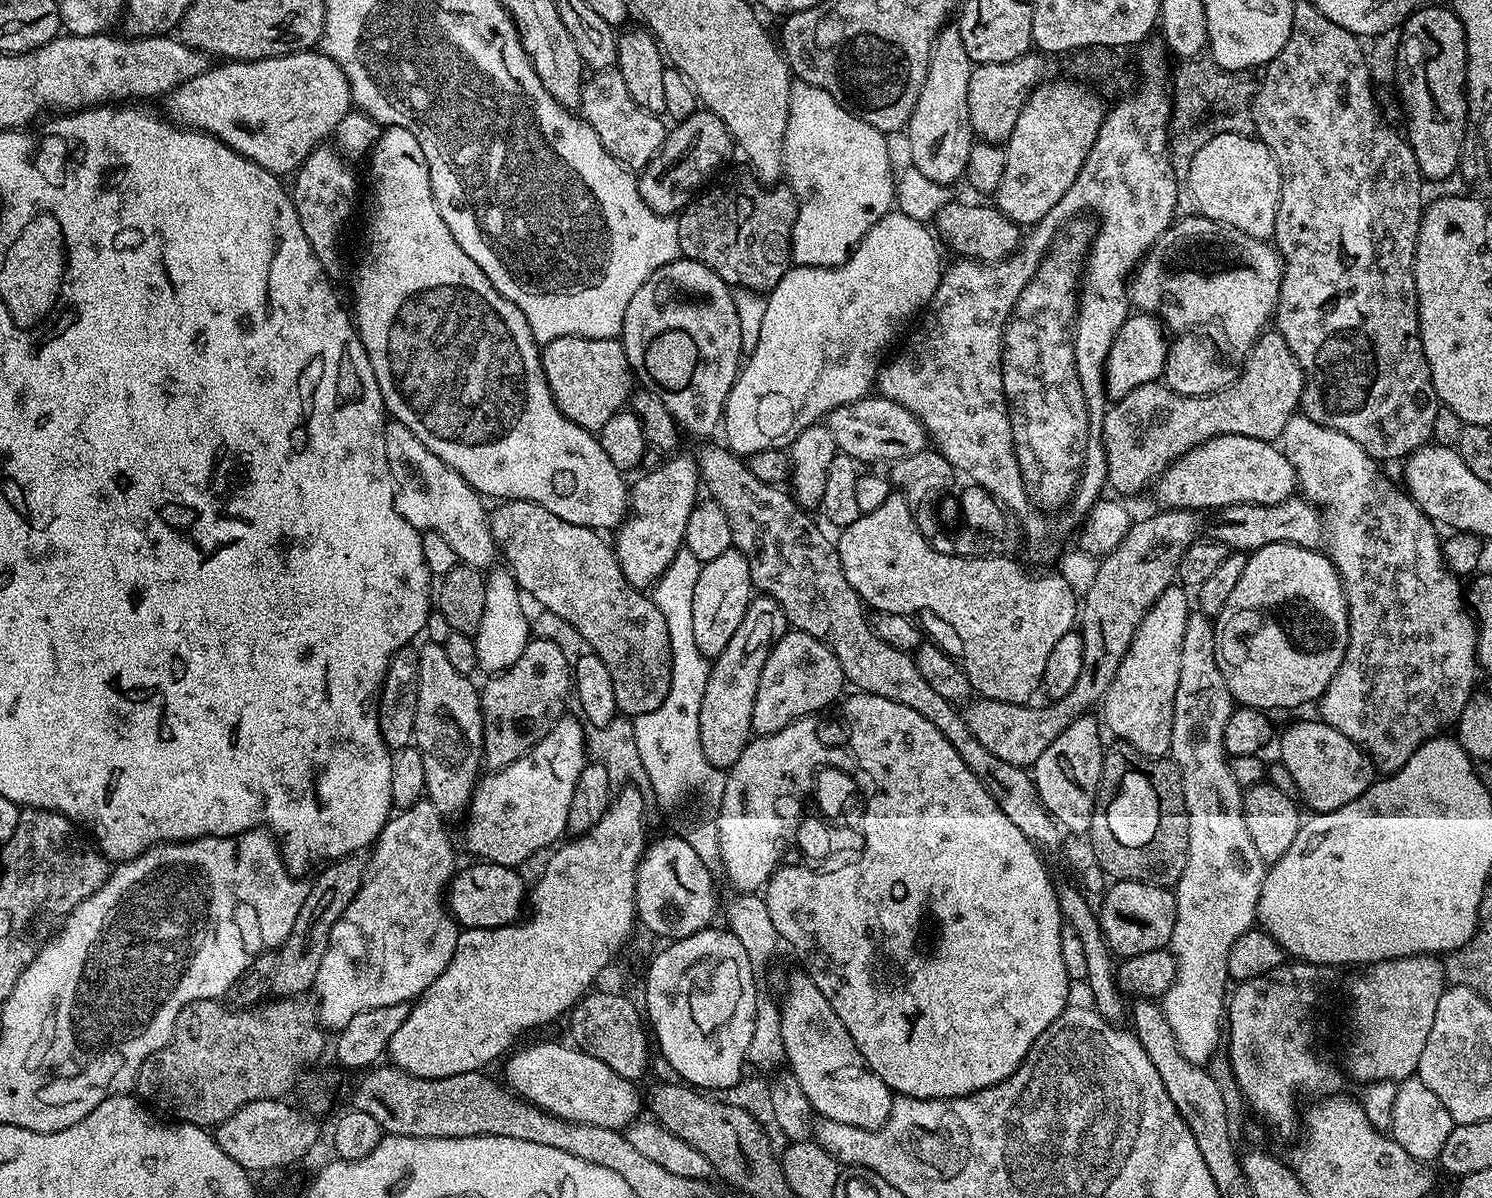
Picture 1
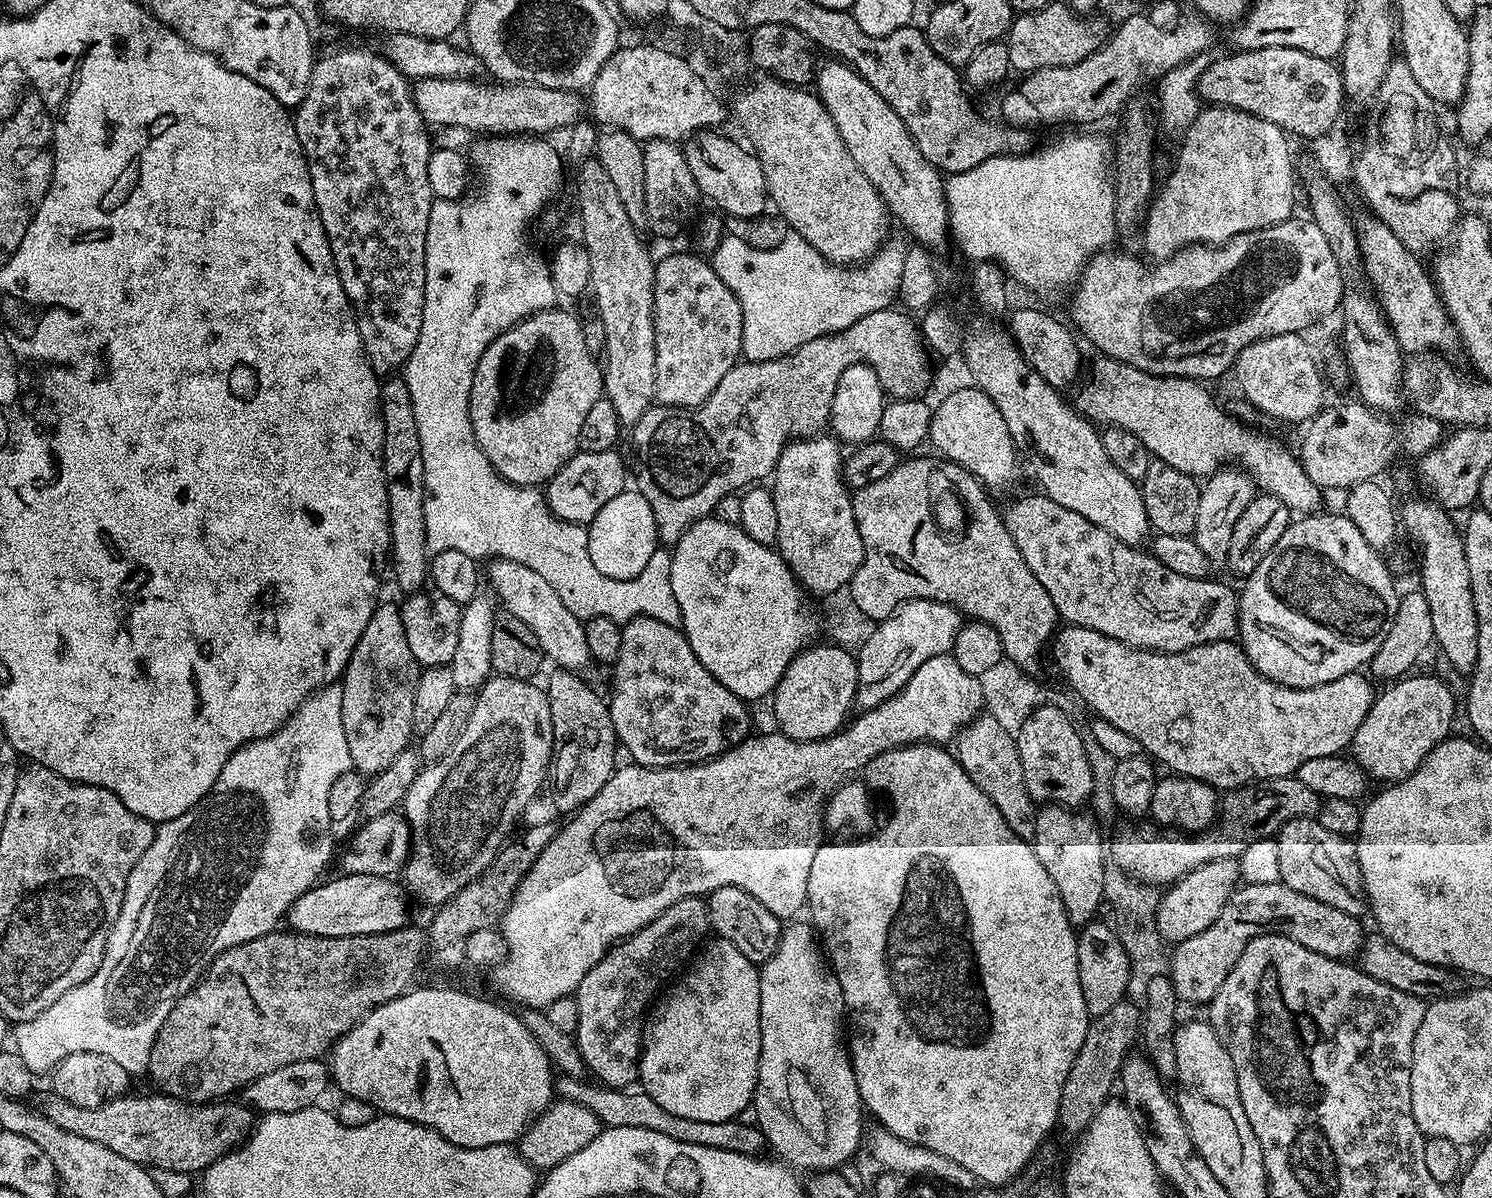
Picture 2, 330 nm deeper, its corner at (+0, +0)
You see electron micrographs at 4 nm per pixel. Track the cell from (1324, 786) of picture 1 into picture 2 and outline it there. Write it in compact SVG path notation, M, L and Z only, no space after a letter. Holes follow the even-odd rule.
M1409 674L1395 682L1389 683L1384 693L1373 699L1366 718L1362 718L1362 726L1354 734L1350 745L1351 759L1356 761L1366 775L1373 781L1395 782L1405 780L1426 759L1432 750L1442 741L1449 739L1452 719L1456 716L1456 696L1436 676L1416 676Z

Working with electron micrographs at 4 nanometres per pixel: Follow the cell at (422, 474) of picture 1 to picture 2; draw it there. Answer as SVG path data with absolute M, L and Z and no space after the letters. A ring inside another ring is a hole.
M493 559L488 566L486 580L492 583L491 591L495 599L502 605L503 611L534 630L534 638L538 638L538 646L545 657L549 661L553 660L551 663L557 668L584 670L592 660L586 646L584 625L578 617L570 614L570 610L566 610L566 606L562 606L562 598L554 594L550 582L546 582L542 574L530 570L530 566L522 566L522 562Z

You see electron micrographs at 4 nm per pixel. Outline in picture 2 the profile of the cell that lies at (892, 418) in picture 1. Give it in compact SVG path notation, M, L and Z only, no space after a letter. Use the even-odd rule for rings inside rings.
M1043 494L1035 495L1024 496L1021 500L1014 501L1008 509L1005 507L1002 512L1004 525L1006 530L1010 530L1010 538L1014 538L1014 546L1018 546L1018 554L1022 554L1022 558L1026 558L1026 566L1030 566L1034 578L1038 578L1038 582L1042 582L1046 594L1050 594L1056 607L1056 615L1065 625L1098 630L1098 634L1106 634L1106 638L1114 638L1118 642L1127 644L1130 648L1146 648L1150 652L1181 652L1187 648L1213 644L1219 640L1232 640L1237 635L1236 619L1240 613L1240 606L1235 587L1232 589L1230 585L1223 584L1220 580L1186 578L1186 574L1174 574L1174 570L1170 570L1162 562L1158 562L1155 555L1148 553L1147 556L1146 553L1140 552L1144 550L1139 547L1114 538L1114 534L1110 534L1110 530L1102 530L1102 526L1094 526L1094 522L1082 518L1082 514L1074 514L1074 510L1066 510L1066 506L1058 506L1058 502L1054 502L1050 497Z

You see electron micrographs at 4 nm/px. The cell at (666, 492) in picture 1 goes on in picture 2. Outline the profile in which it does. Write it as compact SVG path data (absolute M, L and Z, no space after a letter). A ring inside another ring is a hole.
M676 252L656 264L654 274L654 346L656 347L656 400L665 408L697 408L710 394L714 394L718 382L741 359L742 326L744 315L738 298L714 274L711 263L688 252Z

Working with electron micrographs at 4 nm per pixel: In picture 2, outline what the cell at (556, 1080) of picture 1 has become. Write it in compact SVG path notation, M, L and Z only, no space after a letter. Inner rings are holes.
M413 987L404 995L378 1006L370 1014L366 1014L363 1020L359 1020L345 1036L341 1036L330 1049L330 1080L333 1085L341 1088L344 1096L353 1096L362 1102L370 1102L377 1113L385 1116L397 1116L406 1118L410 1122L425 1124L432 1128L442 1138L454 1142L454 1146L463 1148L481 1148L482 1146L494 1146L495 1144L512 1144L519 1141L528 1131L529 1124L536 1117L541 1116L548 1105L554 1100L554 1069L552 1061L548 1059L542 1046L526 1030L523 1019L519 1015L507 1012L499 1008L492 1000L483 1000L480 996L471 996L468 992L459 992L456 988L419 988Z

